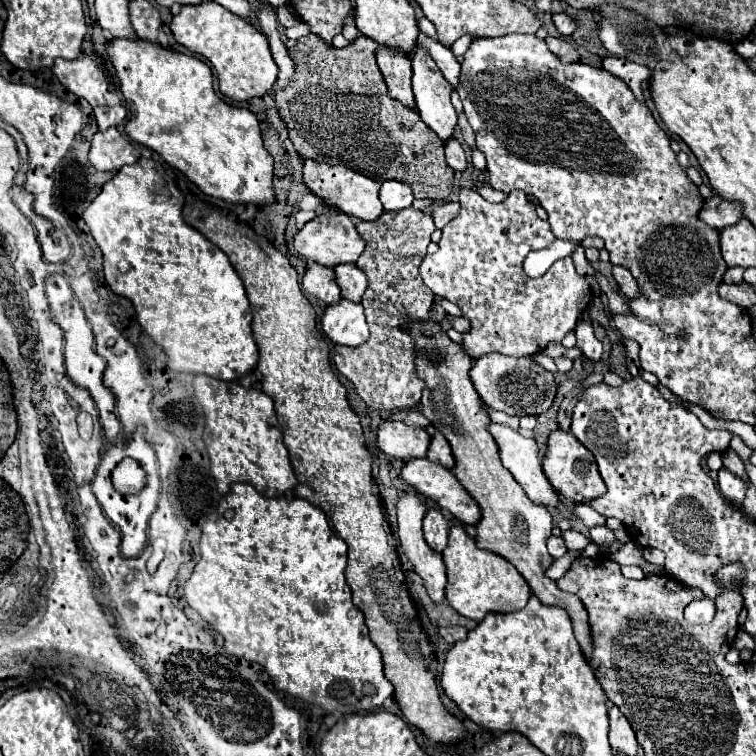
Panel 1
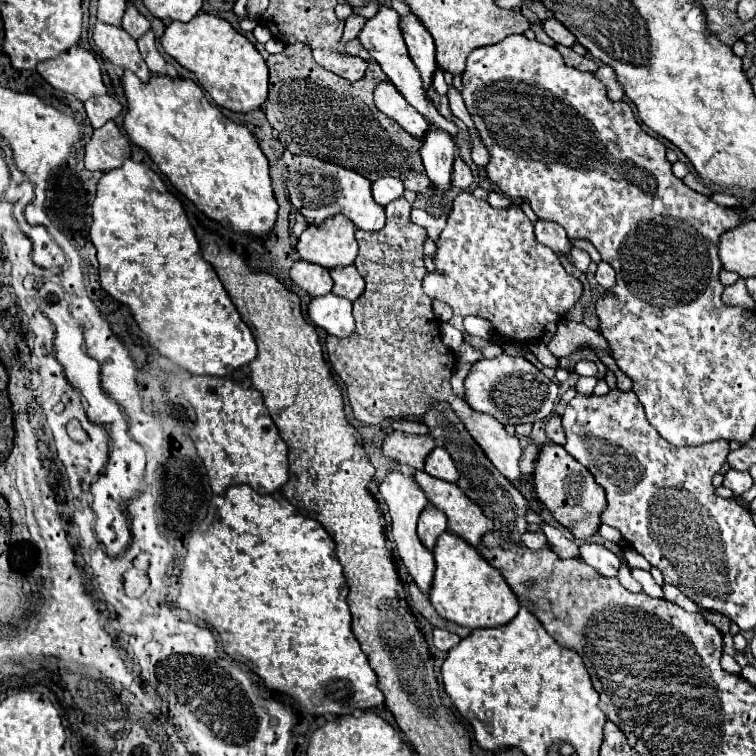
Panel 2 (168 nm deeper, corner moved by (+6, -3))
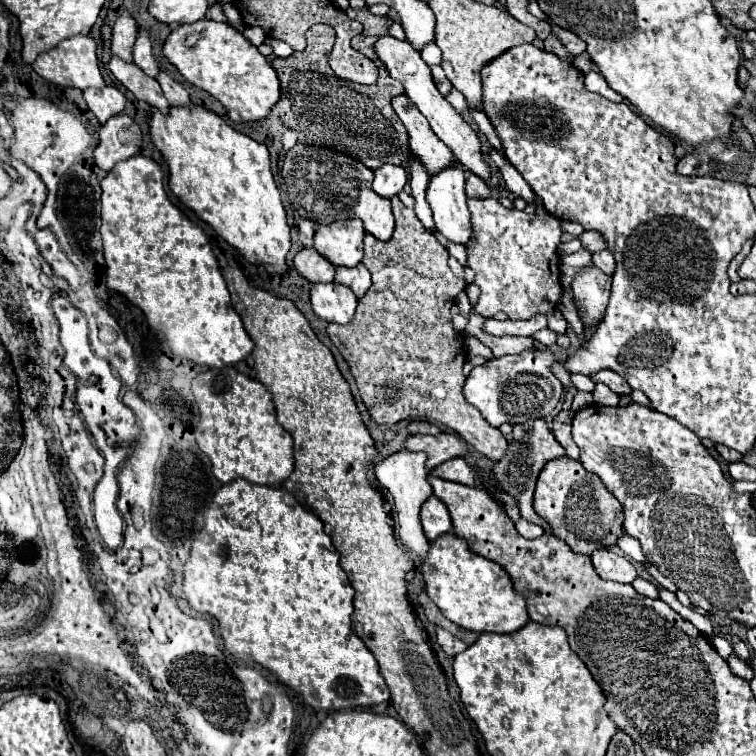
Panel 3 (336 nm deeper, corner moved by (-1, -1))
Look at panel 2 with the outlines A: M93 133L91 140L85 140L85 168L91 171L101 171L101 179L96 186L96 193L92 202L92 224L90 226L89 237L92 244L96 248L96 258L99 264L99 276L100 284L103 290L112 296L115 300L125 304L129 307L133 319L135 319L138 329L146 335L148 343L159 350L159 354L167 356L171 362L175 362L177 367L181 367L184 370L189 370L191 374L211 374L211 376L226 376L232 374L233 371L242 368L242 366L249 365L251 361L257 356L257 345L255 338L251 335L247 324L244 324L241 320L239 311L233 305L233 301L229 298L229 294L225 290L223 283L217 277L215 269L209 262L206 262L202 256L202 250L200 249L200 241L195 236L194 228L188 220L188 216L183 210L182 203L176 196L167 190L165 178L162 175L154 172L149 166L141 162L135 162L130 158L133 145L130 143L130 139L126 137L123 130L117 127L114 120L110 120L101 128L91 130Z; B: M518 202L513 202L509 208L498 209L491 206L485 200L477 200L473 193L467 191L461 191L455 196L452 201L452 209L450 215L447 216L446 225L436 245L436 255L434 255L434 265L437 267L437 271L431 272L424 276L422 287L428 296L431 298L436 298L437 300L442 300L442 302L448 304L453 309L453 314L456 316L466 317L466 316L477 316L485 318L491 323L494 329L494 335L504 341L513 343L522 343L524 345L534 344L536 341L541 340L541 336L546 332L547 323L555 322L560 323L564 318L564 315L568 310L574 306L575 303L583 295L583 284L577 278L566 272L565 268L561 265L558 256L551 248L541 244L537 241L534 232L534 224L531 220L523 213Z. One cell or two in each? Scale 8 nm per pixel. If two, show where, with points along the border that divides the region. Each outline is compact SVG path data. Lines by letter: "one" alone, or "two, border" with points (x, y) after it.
A: two, border (129, 156), (117, 167), (102, 173)
B: one

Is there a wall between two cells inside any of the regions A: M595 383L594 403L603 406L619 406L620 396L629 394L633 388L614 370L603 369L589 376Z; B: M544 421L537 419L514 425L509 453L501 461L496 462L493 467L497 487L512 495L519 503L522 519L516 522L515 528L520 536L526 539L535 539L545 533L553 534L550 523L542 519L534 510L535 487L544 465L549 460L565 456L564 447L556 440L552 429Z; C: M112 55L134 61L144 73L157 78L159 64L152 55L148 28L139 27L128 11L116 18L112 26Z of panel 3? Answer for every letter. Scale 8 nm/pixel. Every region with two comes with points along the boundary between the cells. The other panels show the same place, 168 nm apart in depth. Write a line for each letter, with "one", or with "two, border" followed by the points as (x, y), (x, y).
A: two, border (595, 383), (605, 383), (619, 396)
B: two, border (522, 519), (537, 523), (545, 532)
C: two, border (139, 27), (131, 49), (133, 60)

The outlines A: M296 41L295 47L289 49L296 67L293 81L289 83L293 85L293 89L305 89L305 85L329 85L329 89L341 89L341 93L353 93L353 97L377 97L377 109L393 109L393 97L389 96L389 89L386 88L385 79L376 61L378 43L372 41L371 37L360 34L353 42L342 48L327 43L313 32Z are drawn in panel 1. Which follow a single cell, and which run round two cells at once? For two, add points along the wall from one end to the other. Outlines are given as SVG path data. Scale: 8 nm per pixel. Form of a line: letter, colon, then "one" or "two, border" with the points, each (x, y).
A: one

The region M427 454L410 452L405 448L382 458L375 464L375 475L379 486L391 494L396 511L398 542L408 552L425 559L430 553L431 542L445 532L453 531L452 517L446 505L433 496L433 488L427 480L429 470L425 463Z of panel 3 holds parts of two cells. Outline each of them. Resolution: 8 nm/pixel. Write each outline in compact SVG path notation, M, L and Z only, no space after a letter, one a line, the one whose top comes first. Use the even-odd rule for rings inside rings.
M405 448L393 453L391 456L382 458L375 464L375 475L379 486L391 494L396 511L398 542L408 552L418 554L425 559L430 553L431 542L426 538L420 518L422 505L428 498L433 496L433 488L427 480L429 470L425 463L427 454L422 451L410 452Z
M431 496L424 502L420 518L424 534L429 542L434 542L445 532L453 531L452 517L448 513L448 508L436 496Z

